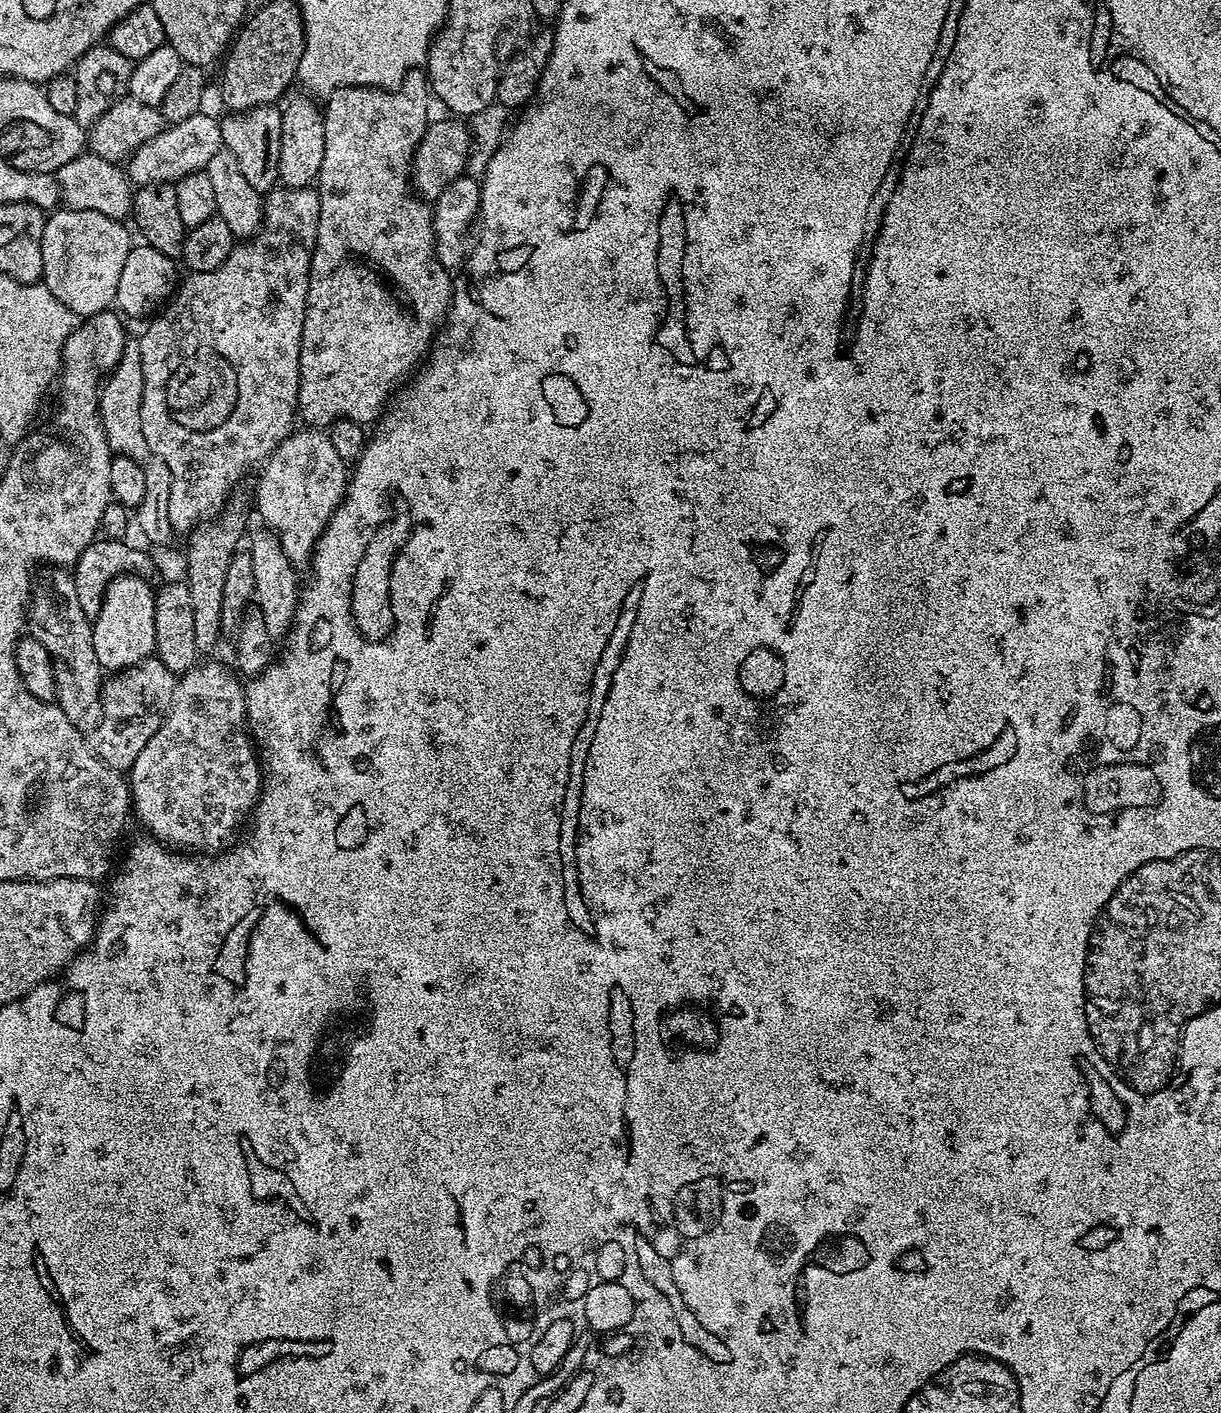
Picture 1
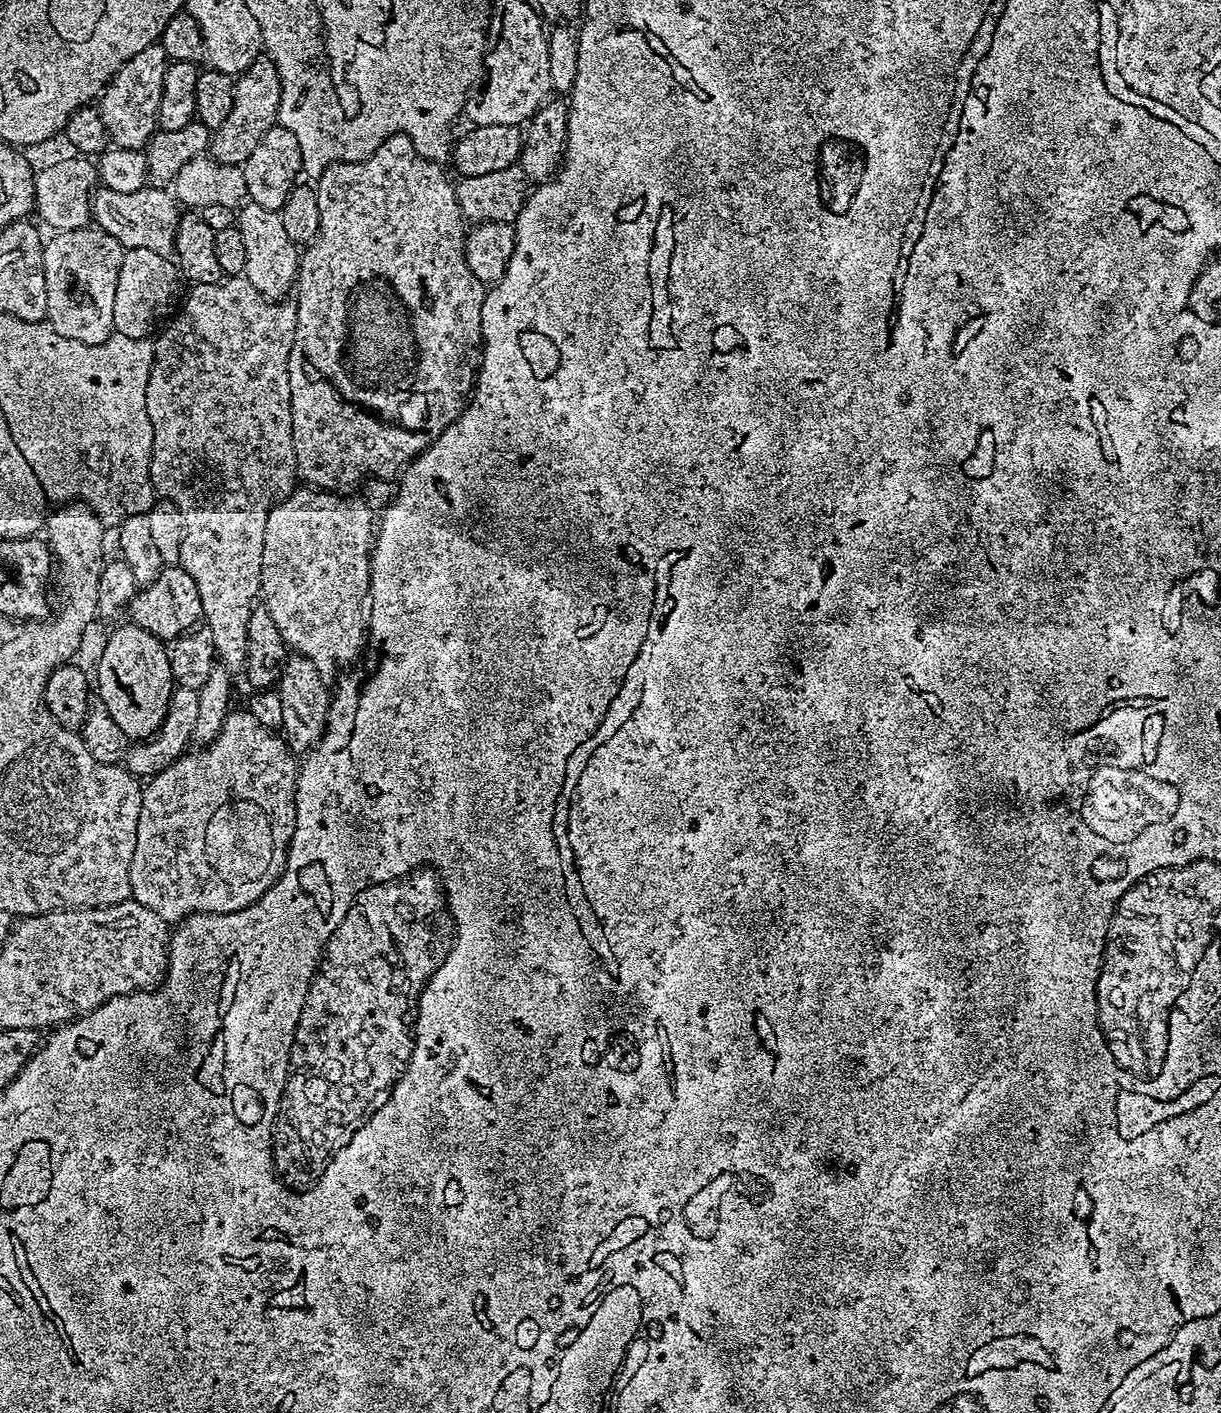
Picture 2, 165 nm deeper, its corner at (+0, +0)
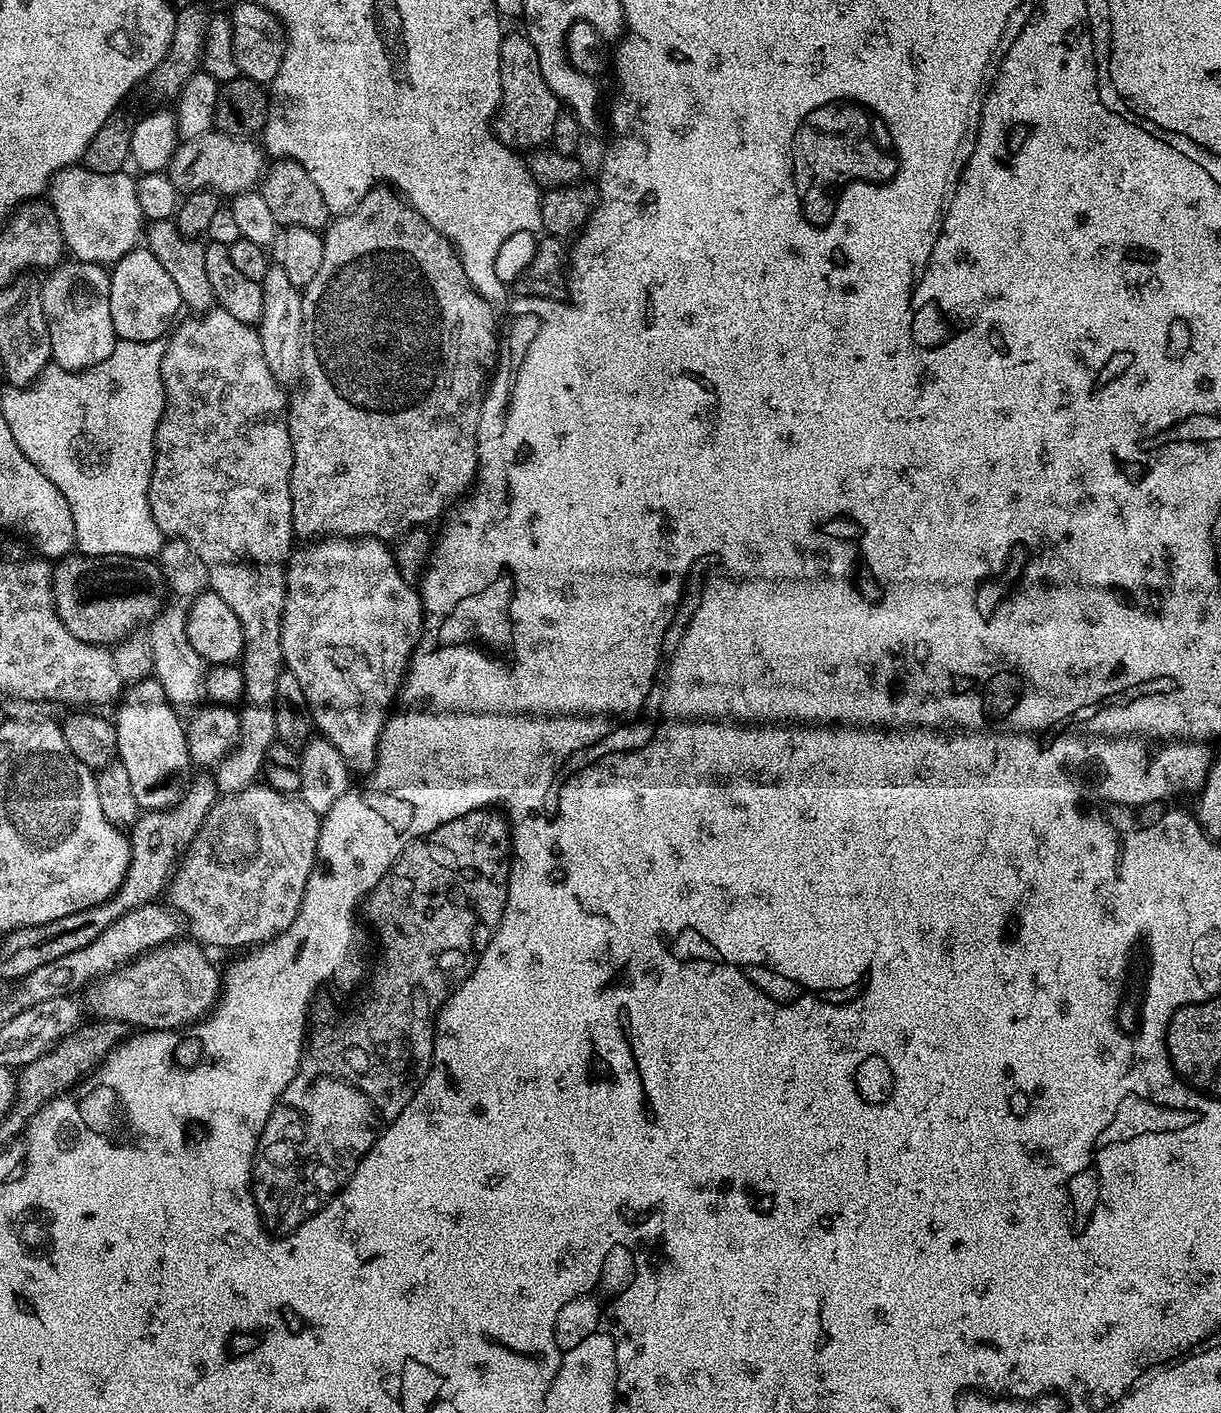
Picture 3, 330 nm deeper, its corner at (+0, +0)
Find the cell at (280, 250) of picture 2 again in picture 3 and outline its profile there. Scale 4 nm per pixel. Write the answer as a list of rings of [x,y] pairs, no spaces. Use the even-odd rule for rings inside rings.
[[[279,266],[269,267],[263,282],[264,306],[260,315],[258,331],[266,362],[272,377],[281,385],[299,385],[304,363],[304,319],[302,318],[302,292],[286,278],[286,270]]]

